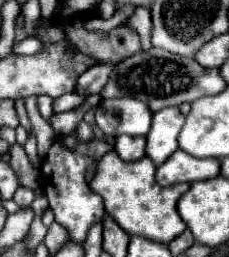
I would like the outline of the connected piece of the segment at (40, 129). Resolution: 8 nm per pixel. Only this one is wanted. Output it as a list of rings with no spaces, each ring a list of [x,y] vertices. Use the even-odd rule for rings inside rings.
[[[31,96],[31,98],[25,98],[25,108],[27,108],[29,120],[31,120],[31,126],[33,126],[33,132],[35,132],[37,144],[39,144],[39,156],[45,158],[49,146],[53,144],[55,130],[53,130],[53,128],[47,124],[47,120],[39,114],[39,110],[37,110],[37,102],[35,102],[33,96]]]

